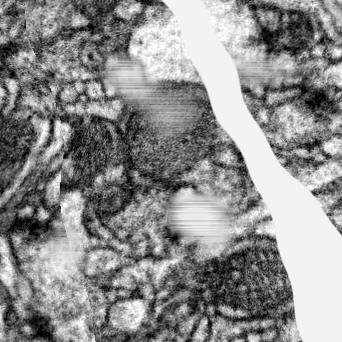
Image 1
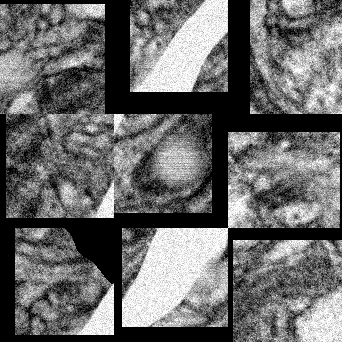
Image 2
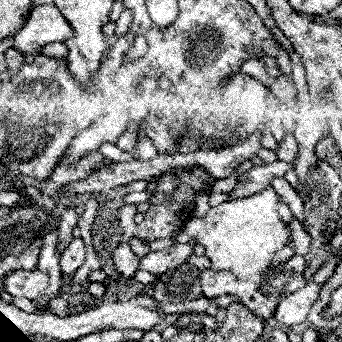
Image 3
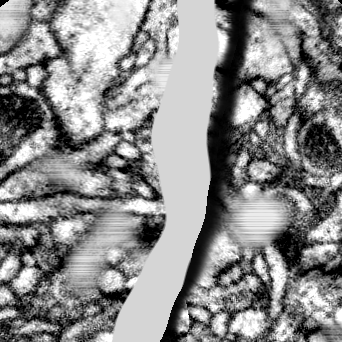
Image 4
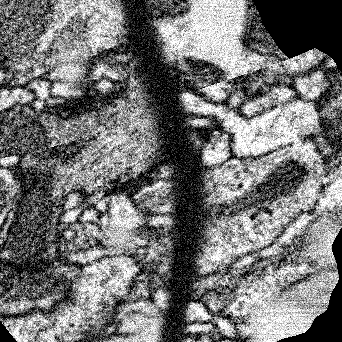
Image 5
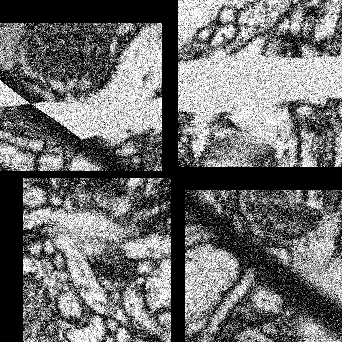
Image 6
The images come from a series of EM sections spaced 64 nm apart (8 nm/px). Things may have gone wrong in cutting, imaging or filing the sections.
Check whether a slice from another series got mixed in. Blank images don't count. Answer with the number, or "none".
5

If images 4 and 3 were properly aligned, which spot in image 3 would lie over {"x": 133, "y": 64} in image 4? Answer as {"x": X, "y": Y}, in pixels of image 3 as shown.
{"x": 116, "y": 30}

